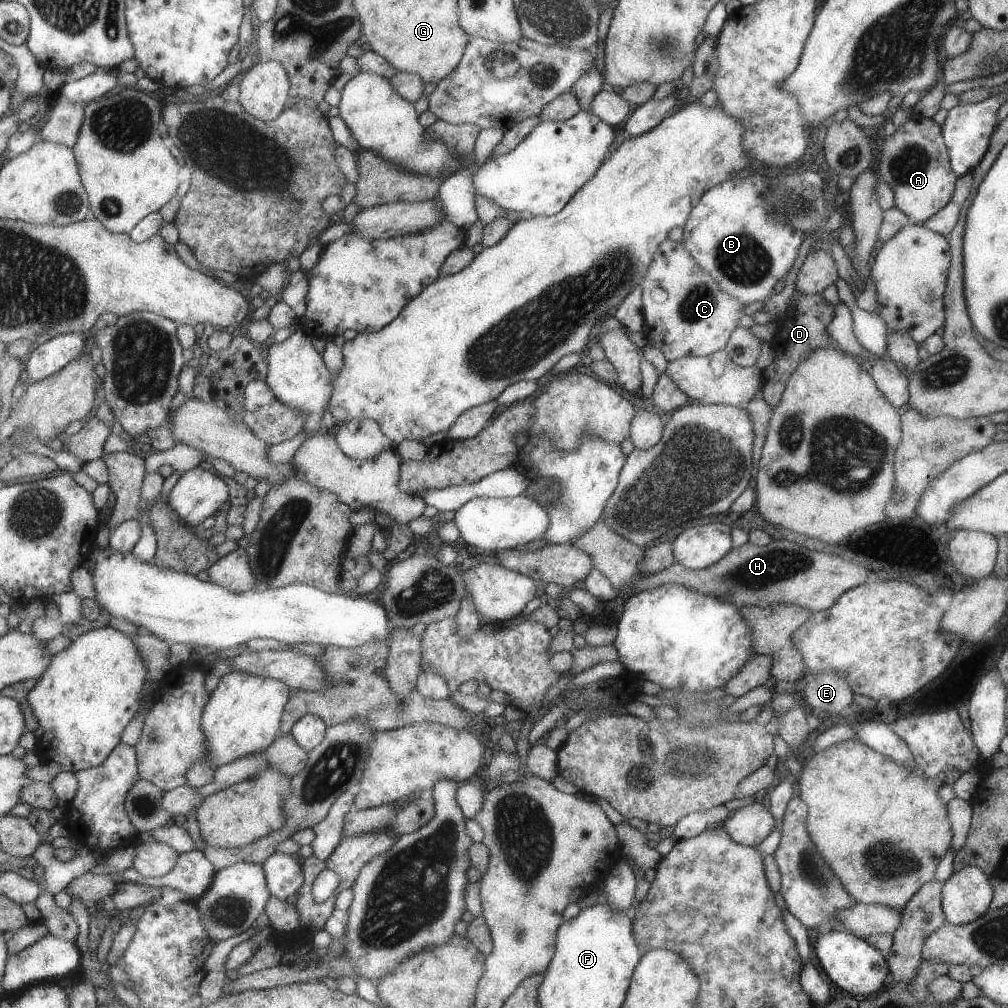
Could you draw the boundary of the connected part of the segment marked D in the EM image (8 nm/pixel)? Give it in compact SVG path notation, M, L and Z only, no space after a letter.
M793 291L795 305L788 307L785 318L778 322L778 328L770 341L773 352L773 361L763 369L763 400L771 407L777 406L783 396L784 386L788 382L789 375L796 370L796 366L805 360L817 347L837 347L835 339L832 339L826 331L826 326L832 321L835 314L834 306L825 301L821 295L804 295Z

